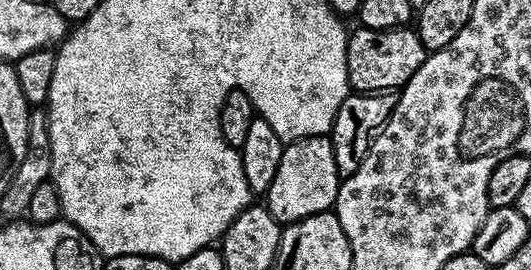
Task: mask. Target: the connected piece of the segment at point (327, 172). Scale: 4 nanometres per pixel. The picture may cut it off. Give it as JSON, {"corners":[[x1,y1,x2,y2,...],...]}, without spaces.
{"corners":[[315,135,305,139,293,139,285,146,282,161,278,161,278,173,274,173,274,181,270,181,270,189,266,193,266,206,282,225,297,223,311,215,332,211,341,182,342,176,338,173,338,165,334,161,331,138]]}

